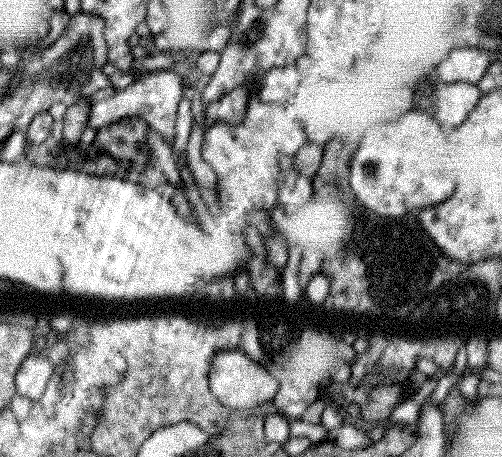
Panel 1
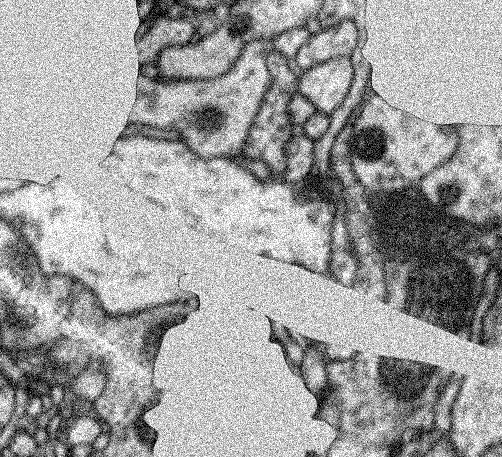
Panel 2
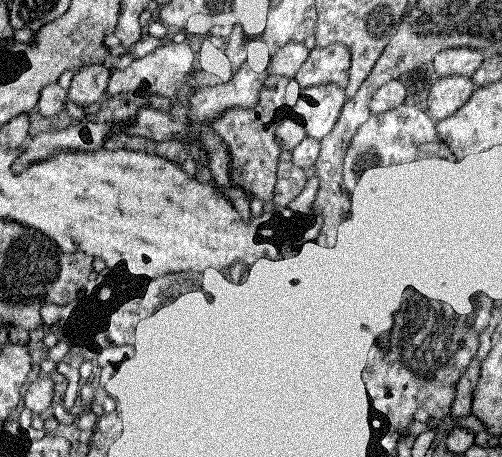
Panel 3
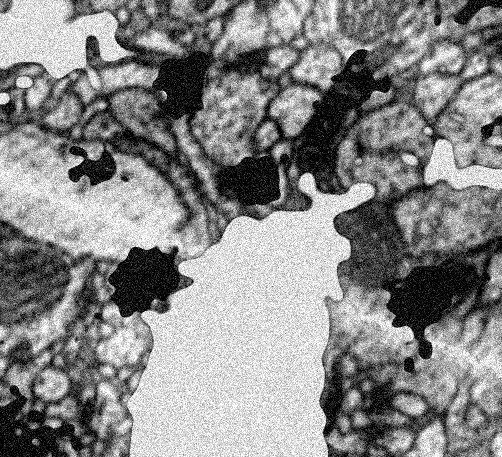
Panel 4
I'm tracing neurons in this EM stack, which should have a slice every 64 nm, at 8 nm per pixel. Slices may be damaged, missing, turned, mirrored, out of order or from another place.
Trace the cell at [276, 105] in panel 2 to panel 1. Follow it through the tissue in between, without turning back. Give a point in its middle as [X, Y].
[238, 155]

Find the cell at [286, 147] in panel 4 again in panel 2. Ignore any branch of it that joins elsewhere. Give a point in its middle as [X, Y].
[317, 127]

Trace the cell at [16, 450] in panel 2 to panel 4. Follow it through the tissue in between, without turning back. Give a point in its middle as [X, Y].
[53, 386]

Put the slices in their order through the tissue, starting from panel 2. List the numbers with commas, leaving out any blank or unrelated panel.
2, 3, 1, 4

